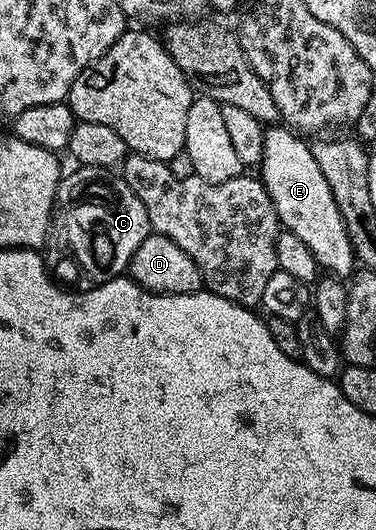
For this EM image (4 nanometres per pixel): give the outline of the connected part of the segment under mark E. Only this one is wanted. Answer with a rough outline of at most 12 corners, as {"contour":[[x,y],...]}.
{"contour":[[264,131],[262,181],[321,271],[357,269],[311,145]]}

